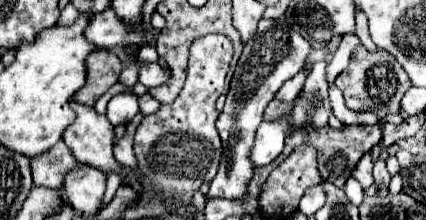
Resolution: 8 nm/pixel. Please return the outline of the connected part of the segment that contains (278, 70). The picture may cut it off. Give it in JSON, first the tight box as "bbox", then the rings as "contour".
{"bbox":[206,20,310,200],"contour":[[[260,20],[258,32],[246,44],[238,60],[234,78],[230,82],[230,92],[226,96],[224,112],[216,120],[216,128],[220,132],[224,150],[222,150],[222,160],[218,168],[220,172],[212,180],[206,200],[242,198],[246,194],[246,186],[254,174],[252,162],[248,158],[250,146],[254,144],[254,134],[262,122],[264,108],[276,96],[280,86],[300,72],[308,52],[310,52],[310,42],[294,30],[284,30],[282,20]]]}

